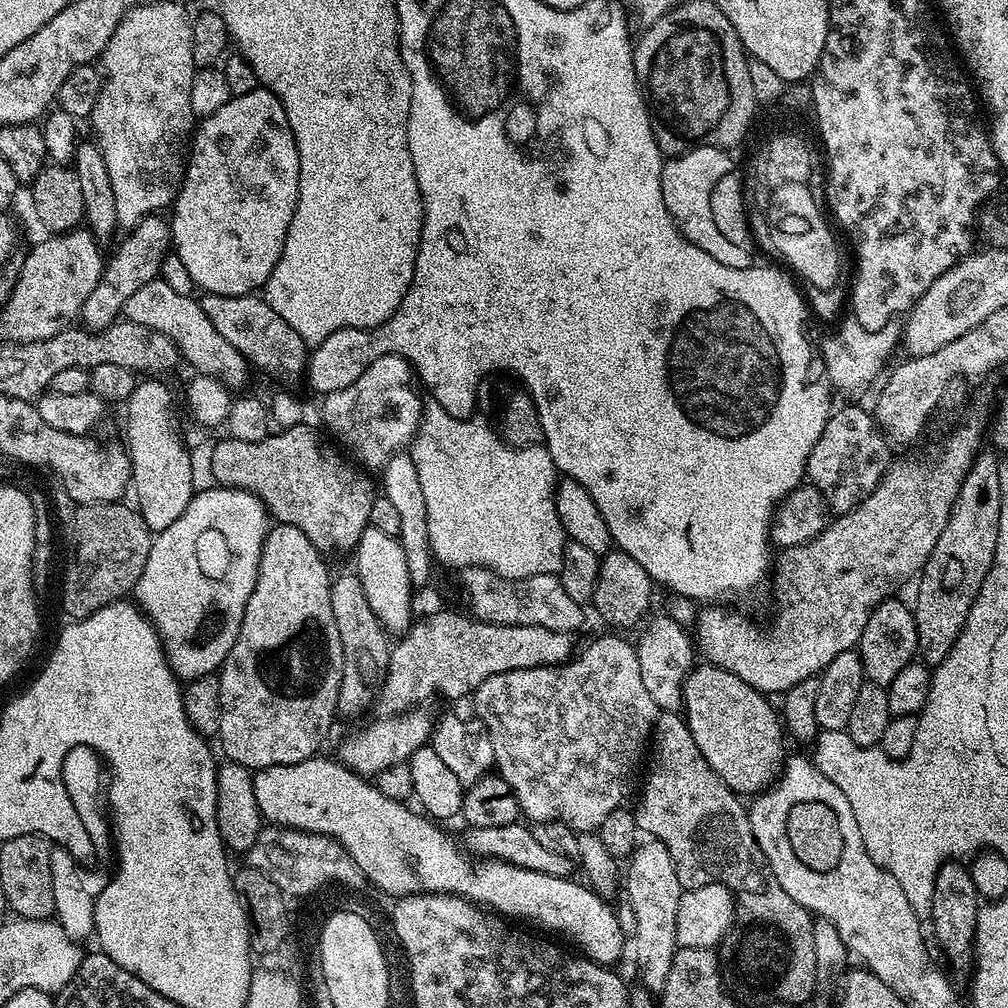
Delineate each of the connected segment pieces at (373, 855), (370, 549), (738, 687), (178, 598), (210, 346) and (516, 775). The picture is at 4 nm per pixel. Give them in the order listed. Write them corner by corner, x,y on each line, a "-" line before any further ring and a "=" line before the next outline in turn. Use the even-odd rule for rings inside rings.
317,754
312,759
297,764
259,769
254,779
257,785
262,786
263,811
288,812
287,827
303,832
317,832
337,840
360,867
360,875
367,883
369,880
374,887
389,892
392,898
414,896
417,892
451,892
454,896
463,896
464,899
505,918
511,918
513,921
529,920
530,923
553,932
548,933
553,937
561,936
556,938
561,941
569,940
573,944
571,947
579,955
593,960
595,964
615,965
615,960
623,954
626,939
619,929
615,907
592,891
587,883
575,884
575,879
567,876
551,876
538,874
534,870
522,870
501,860
484,860
477,863
480,865
475,868
472,865
473,857
457,841
456,845
440,829
443,827
437,821
429,818
423,811
409,806
405,801
386,798
386,794
382,794
382,790
378,790
371,779
351,772
339,759
323,760
322,757
323,755
=
369,526
358,538
354,549
356,568
354,574
362,582
362,590
366,593
366,602
370,602
370,610
379,618
385,632
403,634
412,627
412,579
406,566
406,554
402,550
399,539
390,534
382,534
=
697,663
684,679
682,715
694,738
694,746
702,750
702,758
710,762
710,770
714,770
714,774
718,774
718,778
722,778
722,782
726,782
726,786
734,793
759,794
764,789
771,788
785,763
784,736
786,740
786,732
782,727
782,720
777,709
775,712
767,700
769,699
765,693
742,682
742,678
738,678
732,672
727,672
724,668
719,668
717,664
=
217,486
196,492
182,516
166,530
155,533
150,558
146,558
144,573
134,589
134,600
155,626
168,664
181,681
211,676
224,665
240,633
242,614
246,614
246,602
250,602
258,578
258,562
269,527
270,517
264,503
254,494
=
157,278
154,282
146,282
130,297
130,302
126,302
122,313
123,319
134,322
138,326
146,326
150,330
158,330
158,334
166,334
170,342
180,351
181,357
202,376
213,376
216,380
221,380
225,386
232,384
244,384
248,380
250,365
245,360
244,355
226,342
218,330
214,330
214,322
206,318
202,310
199,299
177,294
175,290
170,290
166,282
=
623,635
600,636
597,640
592,640
584,649
577,651
572,659
564,664
547,664
541,668
527,668
526,670
510,670
506,674
494,674
494,678
486,678
482,686
474,693
476,700
475,719
484,723
485,730
490,734
490,746
494,746
495,771
510,786
510,790
516,796
520,804
521,813
529,821
541,824
557,820
558,822
570,826
573,832
596,832
606,822
609,814
614,814
625,803
628,791
632,788
632,775
636,772
636,767
640,764
640,755
644,752
644,744
649,743
654,731
654,725
658,715
658,710
650,698
646,685
642,683
642,673
638,670
638,658
635,647
623,640

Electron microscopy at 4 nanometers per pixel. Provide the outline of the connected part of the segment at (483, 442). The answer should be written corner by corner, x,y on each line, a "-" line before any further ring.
428,398
424,400
420,425
412,438
410,455
414,470
418,470
422,498
426,498
433,557
455,570
488,568
502,578
515,580
534,574
559,573
566,537
556,509
556,461
547,447
519,448
505,444
489,421
487,424
484,420
475,420
454,418
436,400

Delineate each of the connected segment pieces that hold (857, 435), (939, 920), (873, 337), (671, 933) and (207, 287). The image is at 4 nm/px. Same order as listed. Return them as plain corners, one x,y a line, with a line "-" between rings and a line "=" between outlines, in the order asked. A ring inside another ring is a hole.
837,407
831,413
822,430
822,438
814,446
814,450
808,459
807,479
822,494
825,504
833,513
843,514
855,508
864,497
876,489
878,482
886,474
890,463
888,448
890,441
883,432
880,431
880,425
876,422
876,417
871,411
864,408
840,408
=
949,862
941,864
934,878
932,895
932,932
948,959
948,964
956,972
971,973
974,967
974,945
976,943
976,923
982,907
982,898
974,886
974,878
963,863
=
892,312
885,325
879,330
866,330
858,318
847,313
842,324
830,333
820,345
820,359
824,363
825,376
829,385
837,391
854,392
864,389
880,372
890,350
903,337
903,317
=
644,838
637,843
636,849
626,864
626,879
623,891
634,908
635,924
638,926
636,945
636,968
640,971
639,983
649,993
658,994
666,986
666,974
670,974
670,962
674,962
677,950
676,922
681,887
678,874
674,874
674,862
670,850
655,838
=
257,86
250,90
250,94
233,96
214,114
203,117
195,129
190,141
188,162
184,169
184,183
176,193
174,207
171,209
170,223
172,225
172,248
178,258
186,265
186,271
190,273
193,285
201,293
222,294
223,296
251,296
259,293
265,282
270,278
274,266
278,266
278,258
284,249
286,234
290,230
290,222
294,218
294,210
298,202
298,182
300,181
300,155
294,134
290,130
290,118
286,118
286,110
282,102
274,93
263,86

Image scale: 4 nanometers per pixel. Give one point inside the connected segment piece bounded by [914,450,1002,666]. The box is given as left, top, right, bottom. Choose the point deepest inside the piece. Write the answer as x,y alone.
950,581

